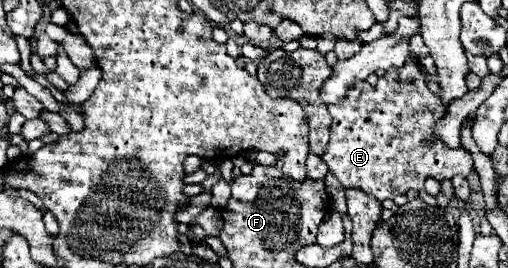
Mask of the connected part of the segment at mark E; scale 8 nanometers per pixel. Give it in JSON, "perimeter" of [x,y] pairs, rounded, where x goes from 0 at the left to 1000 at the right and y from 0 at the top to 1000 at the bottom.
{"perimeter":[[[819,228],[764,265],[740,325],[720,302],[697,310],[669,384],[646,392],[646,422],[654,437],[650,534],[634,601],[677,698],[717,705],[748,757],[807,705],[835,705],[843,660],[874,675],[894,653],[921,660],[929,638],[929,586],[913,549],[886,556],[870,526],[835,534],[835,511],[850,511],[850,474],[878,429],[878,399],[843,332]]]}

